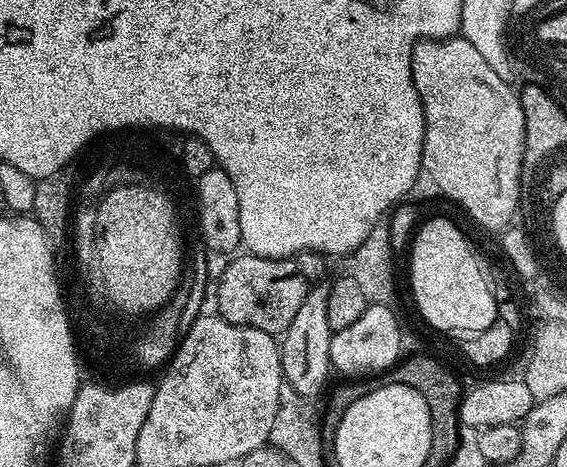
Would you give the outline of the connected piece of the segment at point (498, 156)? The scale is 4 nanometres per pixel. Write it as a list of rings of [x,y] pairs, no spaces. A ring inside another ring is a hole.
[[[453,35],[446,39],[419,39],[411,47],[410,57],[411,76],[414,79],[414,87],[418,91],[419,99],[423,105],[425,117],[425,137],[423,138],[422,163],[424,174],[429,175],[437,185],[438,192],[457,203],[479,226],[495,233],[502,232],[514,222],[517,207],[521,204],[520,177],[524,153],[524,113],[520,94],[511,87],[511,83],[498,76],[490,68],[485,57],[481,56],[473,45],[461,35]]]

